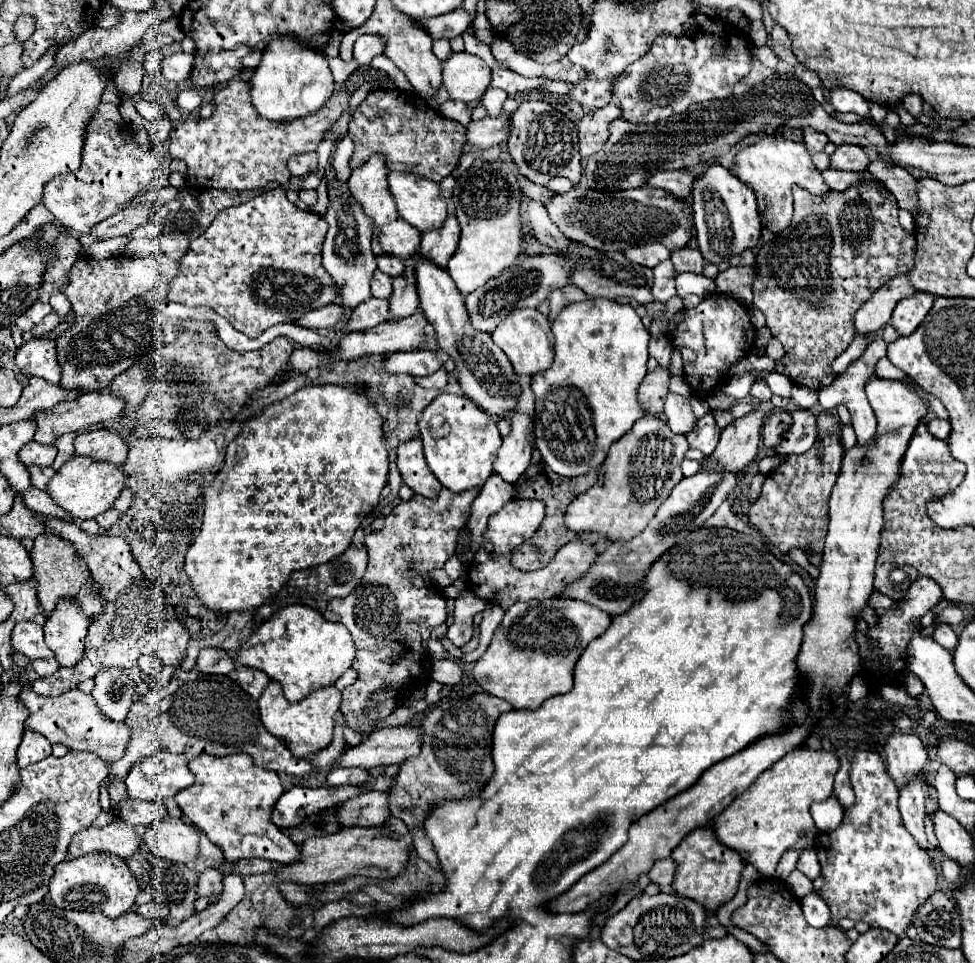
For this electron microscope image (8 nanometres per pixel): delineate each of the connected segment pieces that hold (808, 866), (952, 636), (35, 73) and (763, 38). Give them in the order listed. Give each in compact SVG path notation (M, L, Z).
M805 848L799 856L797 862L797 870L803 872L809 880L815 880L821 874L821 866L817 862L817 854L813 854L813 848Z
M939 624L935 634L933 634L933 640L937 640L937 644L941 644L945 650L955 650L957 648L957 634L951 630L949 624Z
M55 44L55 46L49 48L31 68L23 68L21 74L17 74L17 76L13 78L13 82L11 82L11 86L7 88L7 96L13 96L13 94L17 94L19 90L29 88L35 80L39 80L39 78L55 64L55 56L57 56L59 48L61 48L61 44Z
M751 22L749 36L751 36L751 40L753 40L755 46L765 46L767 44L767 32L765 32L763 22Z

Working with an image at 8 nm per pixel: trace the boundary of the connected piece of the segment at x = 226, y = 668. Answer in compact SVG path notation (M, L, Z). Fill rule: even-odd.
M203 648L195 668L205 674L229 674L235 668L235 662L227 652L219 648Z

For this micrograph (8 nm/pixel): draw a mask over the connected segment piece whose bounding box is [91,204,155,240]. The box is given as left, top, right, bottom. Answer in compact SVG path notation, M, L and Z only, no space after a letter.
M139 204L135 208L125 208L119 214L99 222L93 230L91 236L95 240L105 240L105 238L115 238L115 236L127 236L135 228L145 226L149 222L149 216L153 214L155 204Z

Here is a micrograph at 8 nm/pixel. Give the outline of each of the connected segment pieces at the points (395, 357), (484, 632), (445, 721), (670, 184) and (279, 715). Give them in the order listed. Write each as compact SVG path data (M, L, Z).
M413 350L413 352L397 352L387 354L385 370L391 374L411 374L411 376L429 376L437 372L443 362L437 352L431 350Z
M489 604L489 606L483 610L483 624L481 624L479 646L477 646L473 652L465 654L465 656L459 660L461 664L471 664L471 662L475 662L477 658L483 656L483 652L487 650L487 646L489 646L489 642L491 642L491 636L493 636L493 632L495 632L495 628L501 624L501 620L503 620L503 610L501 610L501 606L491 606L491 604Z
M481 692L469 698L463 696L459 700L439 702L419 724L425 730L425 742L421 754L401 764L401 770L395 776L395 786L389 792L389 804L391 804L391 814L401 818L409 826L417 856L435 870L441 870L441 864L437 860L431 840L423 830L423 820L441 802L471 798L485 788L485 784L493 776L493 758L491 758L493 726L497 718L509 710L513 710L509 702Z
M679 170L679 172L659 172L653 176L653 180L649 180L649 184L657 188L665 188L677 194L679 198L691 198L693 184L695 184L693 180L697 178L689 170Z
M271 680L259 698L261 722L273 736L281 738L293 754L297 754L299 758L307 758L329 746L329 742L333 738L335 716L339 712L341 700L343 700L343 696L335 686L325 686L325 688L315 690L313 694L309 694L305 700L291 704L283 698L281 686L275 680Z

